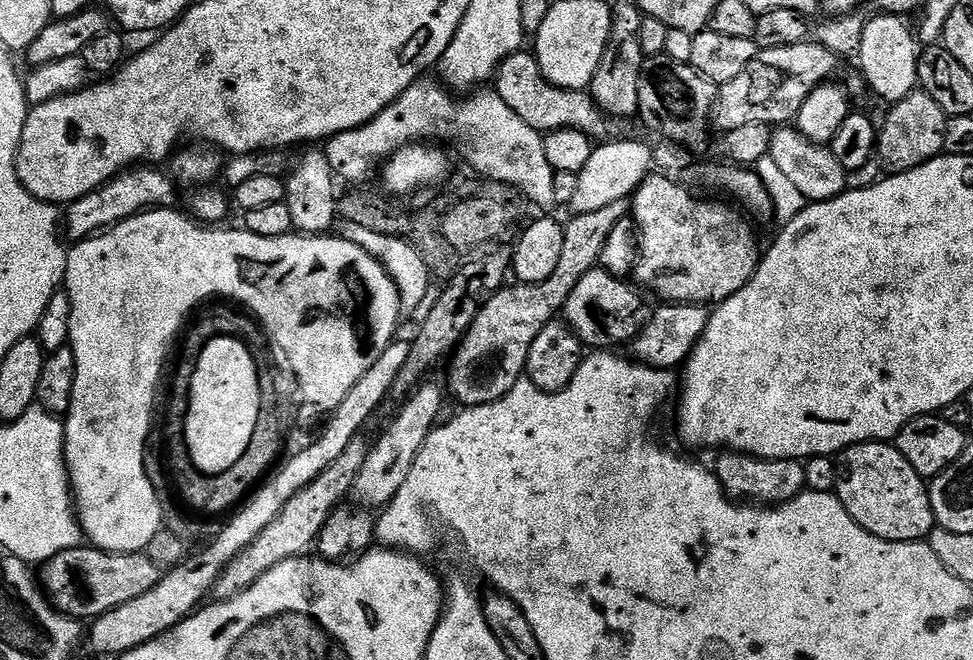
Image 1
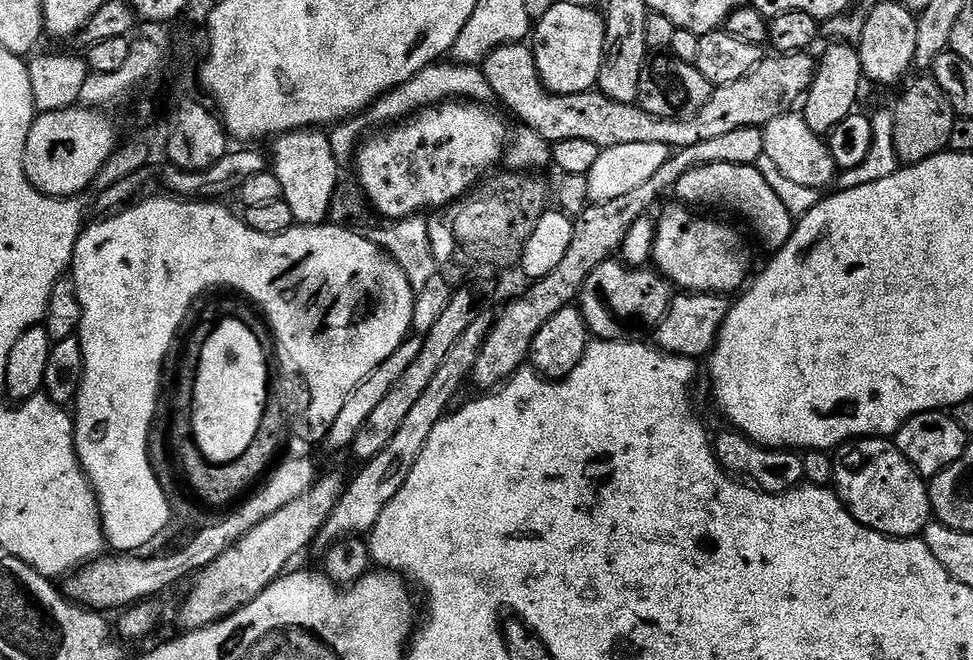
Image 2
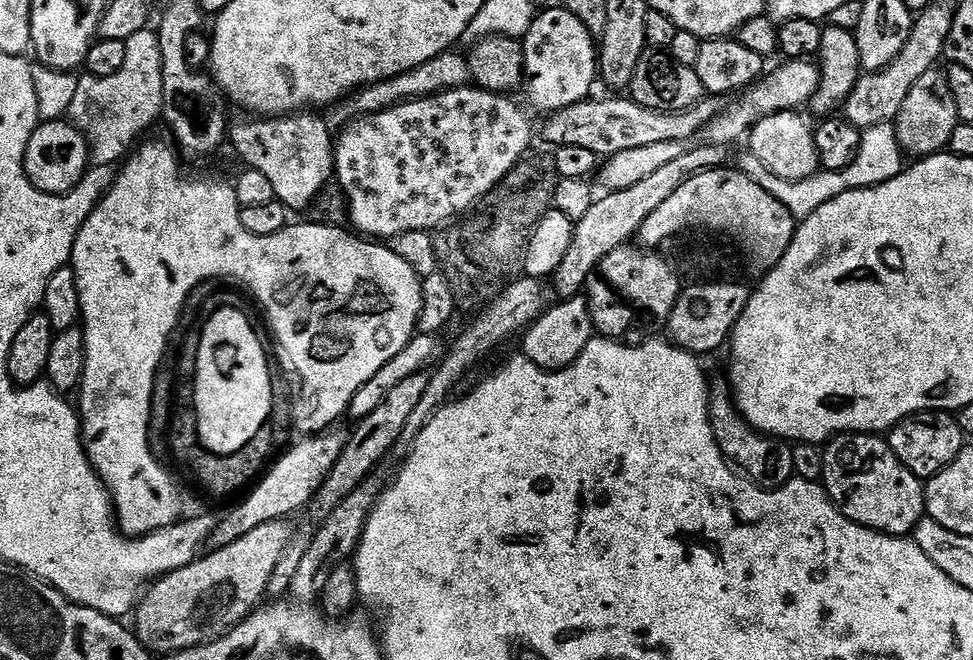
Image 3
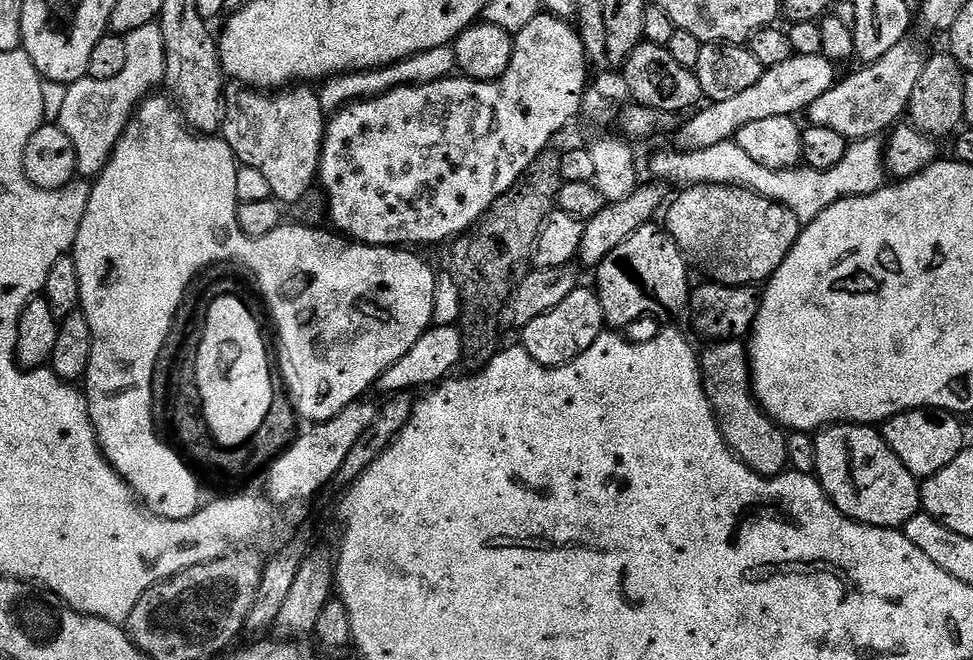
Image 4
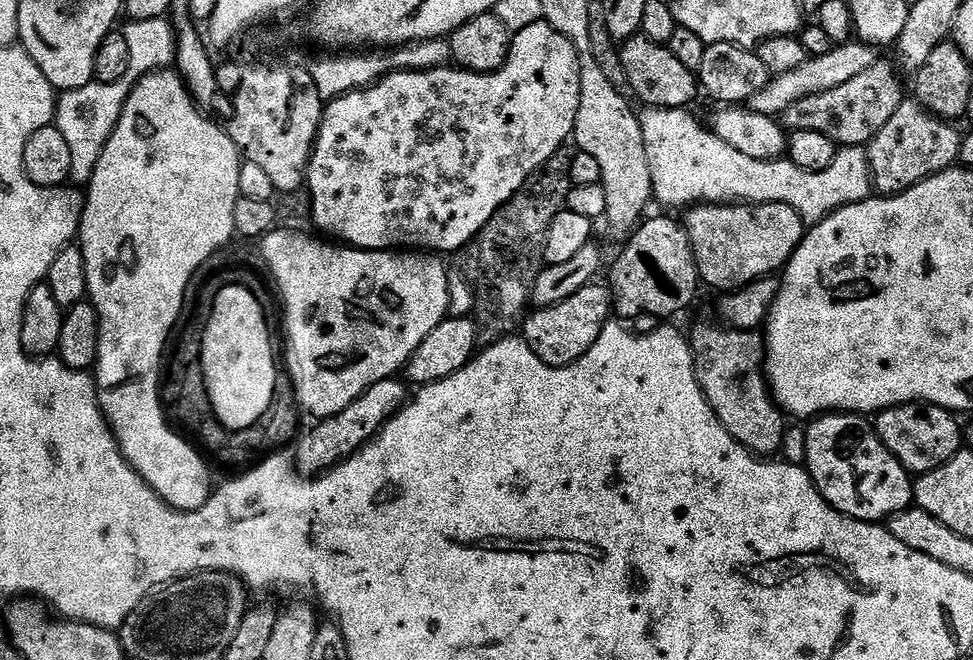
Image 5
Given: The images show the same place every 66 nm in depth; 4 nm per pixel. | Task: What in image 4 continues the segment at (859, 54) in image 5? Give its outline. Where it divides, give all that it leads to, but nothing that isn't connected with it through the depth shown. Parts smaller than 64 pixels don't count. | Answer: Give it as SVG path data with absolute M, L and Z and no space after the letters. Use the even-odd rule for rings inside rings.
M821 54L792 55L781 65L765 69L765 72L753 86L739 93L737 97L728 98L724 102L713 101L708 108L699 109L684 126L683 124L673 135L673 147L681 152L693 152L698 149L709 149L710 146L720 145L723 141L732 140L742 126L750 122L760 122L767 118L791 116L793 118L807 113L809 106L818 102L826 90L835 86L838 73L837 65Z

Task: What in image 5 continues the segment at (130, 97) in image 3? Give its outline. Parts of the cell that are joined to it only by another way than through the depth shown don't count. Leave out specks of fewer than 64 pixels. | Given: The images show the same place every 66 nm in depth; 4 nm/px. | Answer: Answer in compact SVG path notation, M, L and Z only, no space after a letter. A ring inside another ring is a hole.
M171 19L133 20L125 25L122 31L126 42L130 45L130 70L126 70L126 78L109 84L93 82L80 89L65 91L56 101L54 126L62 134L68 147L70 154L68 175L73 185L87 186L92 181L92 175L98 166L98 158L110 134L114 134L124 103L128 101L128 96L141 78L152 72L171 69L176 63L176 29L172 27Z

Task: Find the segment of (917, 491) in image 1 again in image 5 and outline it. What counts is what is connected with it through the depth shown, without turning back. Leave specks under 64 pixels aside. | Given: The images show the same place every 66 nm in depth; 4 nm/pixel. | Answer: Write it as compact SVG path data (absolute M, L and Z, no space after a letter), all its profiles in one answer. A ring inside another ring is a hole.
M830 412L817 416L806 428L806 467L816 489L834 510L855 520L887 522L914 504L914 480L876 437L875 427L865 417L851 412Z

